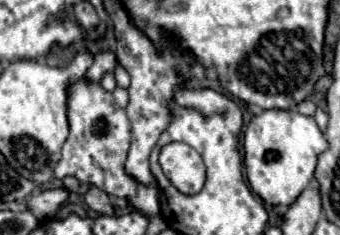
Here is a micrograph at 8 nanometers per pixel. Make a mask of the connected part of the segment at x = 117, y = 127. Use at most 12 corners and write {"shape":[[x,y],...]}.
{"shape":[[99,82],[67,86],[69,138],[55,178],[75,176],[159,214],[159,190],[123,170],[125,108]]}

